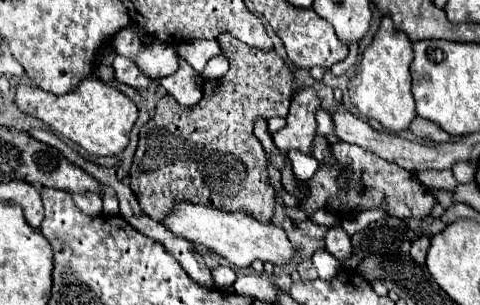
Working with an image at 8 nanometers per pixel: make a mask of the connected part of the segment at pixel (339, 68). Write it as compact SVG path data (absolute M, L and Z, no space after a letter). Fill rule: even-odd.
M359 44L350 45L348 56L343 61L334 64L331 67L330 71L336 76L345 74L357 62L359 55L359 46Z

